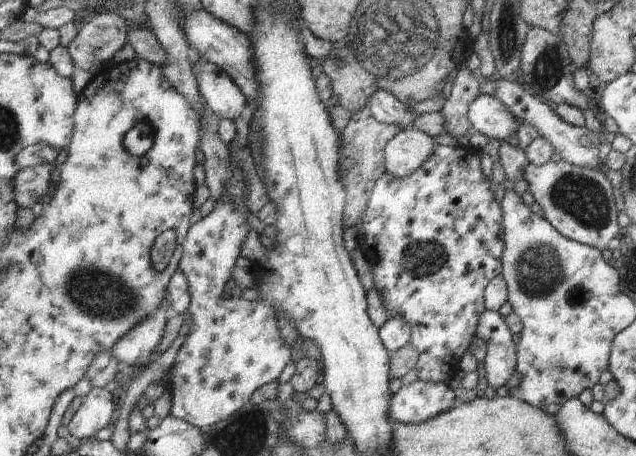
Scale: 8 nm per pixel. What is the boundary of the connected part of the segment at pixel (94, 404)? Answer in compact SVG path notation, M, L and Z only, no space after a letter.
M93 387L74 415L68 428L78 438L94 438L96 432L108 428L114 420L115 398L104 388Z

